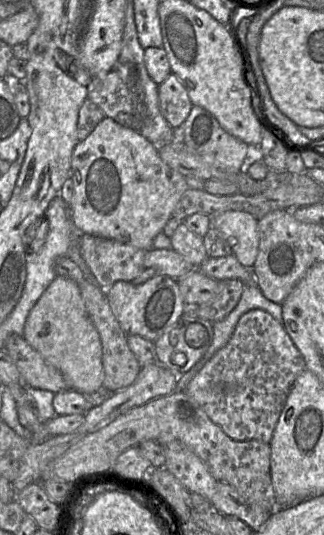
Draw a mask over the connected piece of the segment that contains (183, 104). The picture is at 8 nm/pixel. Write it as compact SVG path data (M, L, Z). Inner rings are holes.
M173 73L158 86L158 99L163 117L172 128L180 129L193 104L185 87Z

